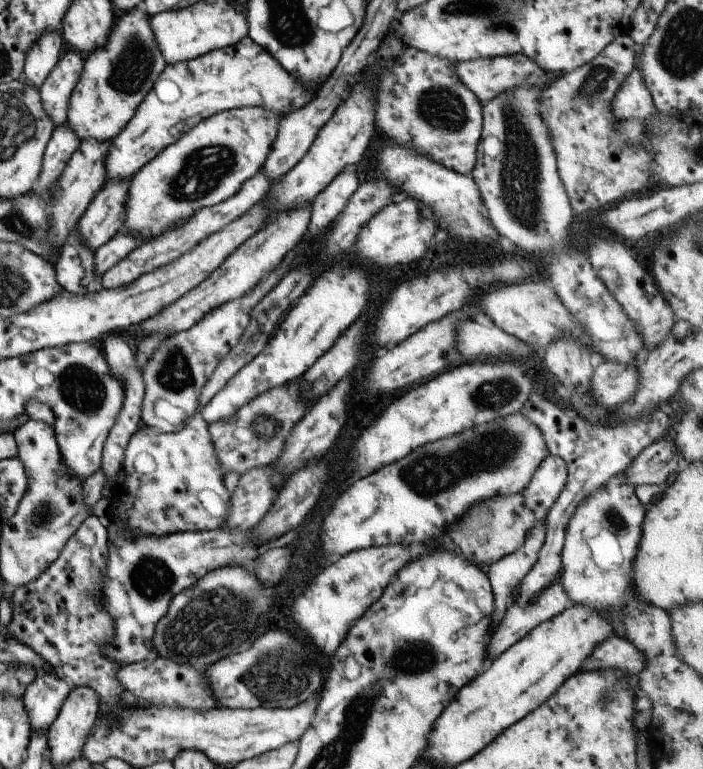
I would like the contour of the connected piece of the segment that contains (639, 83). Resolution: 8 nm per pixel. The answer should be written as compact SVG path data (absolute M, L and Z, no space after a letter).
M634 68L614 96L612 114L622 121L645 121L660 114L638 68Z

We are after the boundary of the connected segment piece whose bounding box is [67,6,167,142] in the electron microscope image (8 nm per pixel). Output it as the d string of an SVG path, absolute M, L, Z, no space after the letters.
M143 6L117 18L106 46L85 55L84 68L70 96L68 126L82 140L112 140L132 120L144 97L166 68L150 26L151 15Z

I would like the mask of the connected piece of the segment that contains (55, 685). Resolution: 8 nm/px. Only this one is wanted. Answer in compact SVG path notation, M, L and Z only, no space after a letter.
M37 671L36 678L26 686L22 699L30 718L32 732L48 730L52 726L70 691L64 678L54 671Z

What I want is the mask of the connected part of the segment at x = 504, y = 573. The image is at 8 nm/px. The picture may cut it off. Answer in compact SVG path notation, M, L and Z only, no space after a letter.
M545 520L538 522L529 535L526 537L524 546L521 546L516 552L512 552L498 562L494 562L488 570L488 578L492 580L494 588L495 609L492 614L492 626L498 626L500 620L504 618L508 606L514 601L514 588L519 588L528 571L538 560L538 554L544 544L546 536Z

